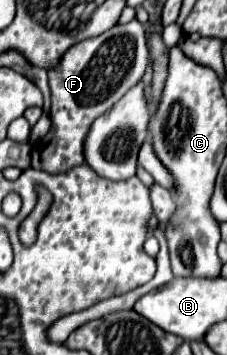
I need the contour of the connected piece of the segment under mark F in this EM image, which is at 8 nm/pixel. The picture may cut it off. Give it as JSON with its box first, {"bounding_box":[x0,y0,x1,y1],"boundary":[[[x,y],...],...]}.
{"bounding_box":[32,19,148,175],"boundary":[[[136,19],[124,25],[114,25],[112,29],[104,31],[98,37],[84,39],[76,45],[72,45],[58,61],[56,67],[48,71],[48,81],[50,81],[50,91],[52,91],[52,107],[50,107],[50,119],[52,119],[52,129],[50,133],[40,139],[38,143],[32,145],[32,167],[46,171],[50,175],[66,173],[78,165],[84,163],[84,139],[102,113],[106,113],[122,95],[134,87],[144,71],[148,67],[148,49],[146,49],[146,35],[144,35],[144,25],[138,23]]]}

